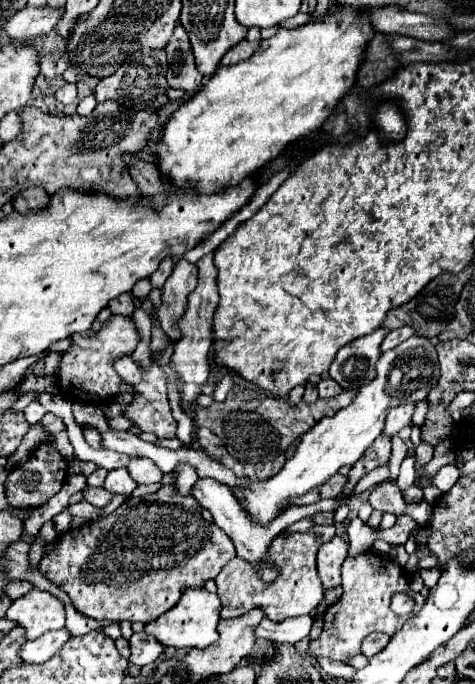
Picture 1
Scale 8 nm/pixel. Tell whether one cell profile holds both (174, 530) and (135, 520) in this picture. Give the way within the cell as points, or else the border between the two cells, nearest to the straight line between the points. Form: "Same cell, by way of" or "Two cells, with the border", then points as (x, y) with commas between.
Same cell, by way of (154, 525)

